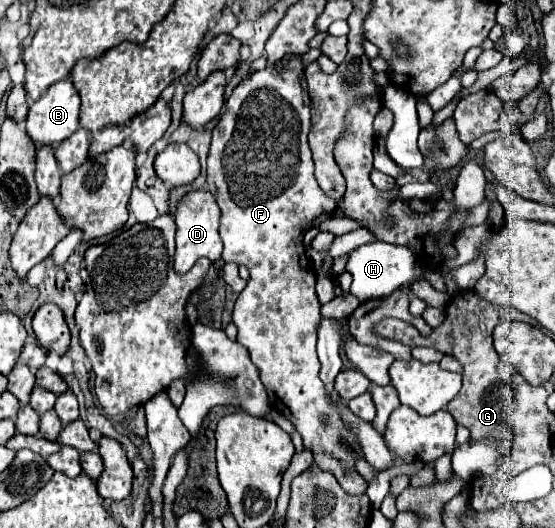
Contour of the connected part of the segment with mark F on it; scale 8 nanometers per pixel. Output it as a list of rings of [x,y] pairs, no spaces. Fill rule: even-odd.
[[[292,55],[287,61],[287,65],[281,65],[279,63],[269,63],[265,69],[253,73],[251,77],[245,77],[235,89],[233,93],[229,95],[227,103],[225,103],[225,111],[219,119],[219,123],[215,125],[213,129],[213,137],[211,137],[211,149],[209,149],[209,157],[207,157],[207,181],[213,181],[215,185],[215,199],[217,199],[217,205],[221,209],[221,227],[219,227],[219,235],[223,239],[223,261],[231,261],[231,263],[237,263],[237,265],[245,265],[251,273],[251,279],[247,283],[247,287],[243,289],[243,293],[239,295],[237,303],[235,303],[235,311],[233,311],[233,321],[239,329],[237,333],[237,341],[241,345],[247,347],[249,355],[251,355],[251,361],[253,365],[257,367],[259,371],[259,377],[261,377],[261,383],[265,385],[267,389],[267,395],[269,395],[269,403],[275,405],[281,413],[285,413],[287,419],[291,419],[291,423],[295,425],[295,429],[301,433],[303,437],[303,443],[315,453],[315,463],[325,469],[325,471],[331,471],[339,483],[343,485],[343,489],[351,495],[359,495],[359,493],[365,493],[367,489],[367,481],[353,469],[355,467],[355,459],[357,457],[363,457],[361,455],[361,449],[359,445],[355,443],[353,435],[349,435],[347,427],[343,427],[343,421],[341,417],[337,415],[335,407],[331,407],[329,403],[329,397],[325,395],[325,387],[323,387],[323,381],[319,379],[319,359],[317,359],[317,351],[315,351],[315,345],[317,345],[317,335],[315,331],[319,329],[319,299],[317,299],[317,293],[315,293],[315,271],[309,269],[309,259],[305,257],[305,247],[303,247],[303,235],[311,229],[311,227],[317,227],[319,223],[323,223],[325,219],[333,217],[335,211],[337,211],[337,201],[327,197],[317,181],[315,181],[315,175],[313,175],[313,161],[311,161],[311,149],[307,145],[307,133],[309,133],[309,127],[311,127],[311,103],[309,103],[309,95],[307,95],[307,89],[305,89],[305,75],[303,75],[303,63],[301,63],[301,58],[299,56]],[[339,437],[345,437],[351,441],[351,447],[355,453],[351,453],[345,445],[341,445]],[[343,467],[349,467],[349,473],[345,475]]]

